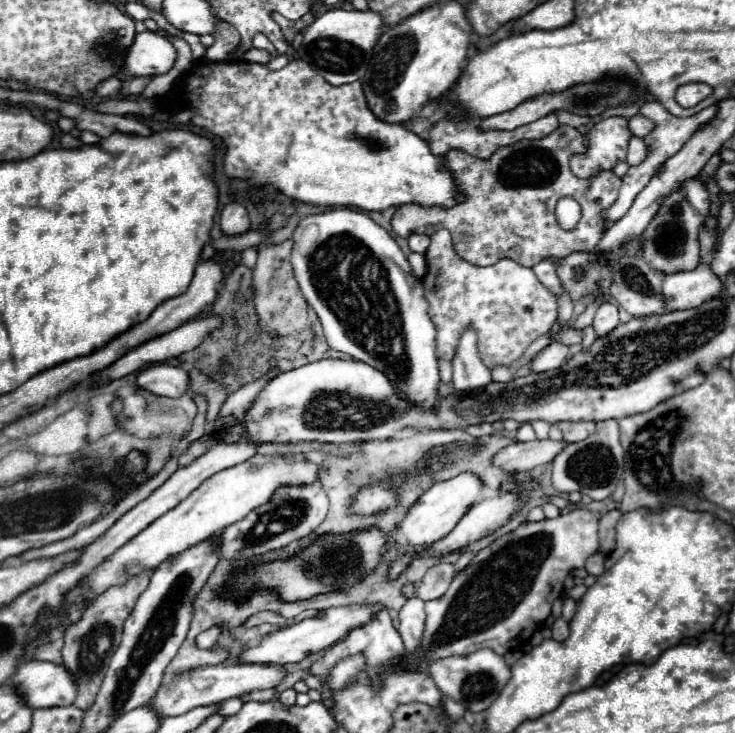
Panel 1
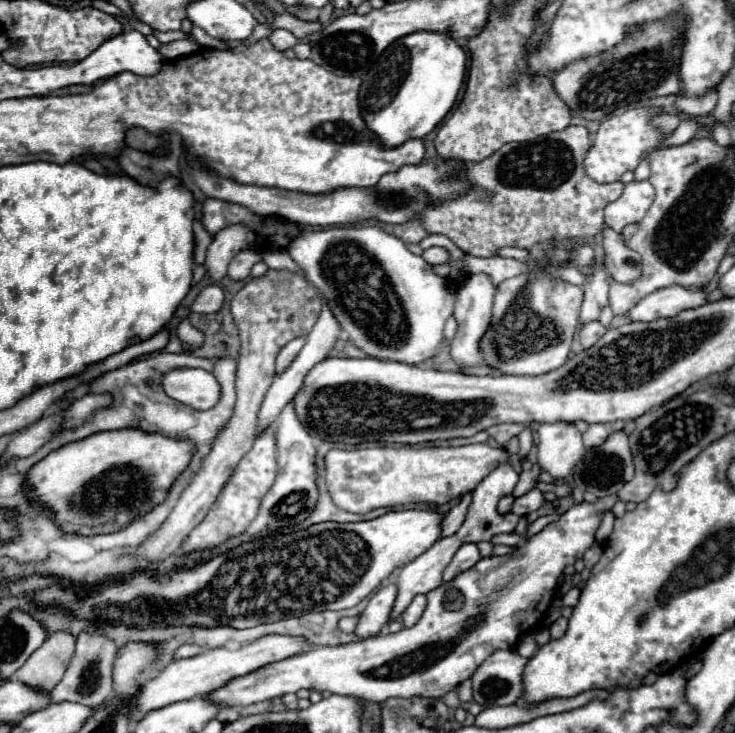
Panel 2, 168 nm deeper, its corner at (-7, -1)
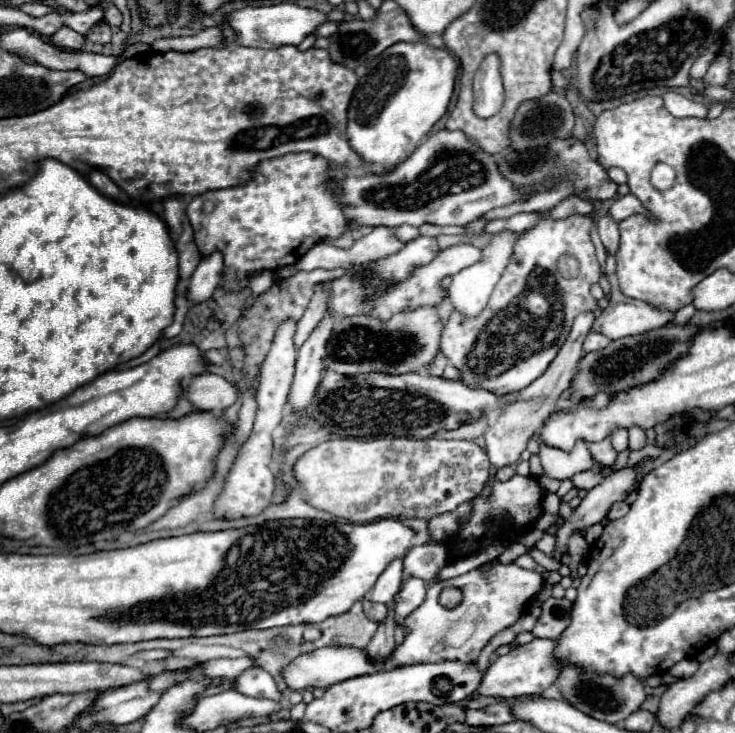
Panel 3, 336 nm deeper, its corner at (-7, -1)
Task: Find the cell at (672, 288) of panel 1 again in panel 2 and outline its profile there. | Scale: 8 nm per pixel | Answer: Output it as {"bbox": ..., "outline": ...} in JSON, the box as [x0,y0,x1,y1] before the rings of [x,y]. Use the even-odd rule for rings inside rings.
{"bbox":[629,286,707,322],"outline":[[[667,286],[659,288],[653,294],[645,296],[635,308],[629,310],[629,320],[651,322],[657,318],[671,318],[681,310],[697,308],[707,302],[707,294],[703,288],[687,288],[687,286]]]}

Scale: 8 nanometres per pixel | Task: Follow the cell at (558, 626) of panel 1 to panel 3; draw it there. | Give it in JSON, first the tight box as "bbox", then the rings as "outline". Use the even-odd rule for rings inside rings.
{"bbox":[531,598,573,640],"outline":[[[547,598],[543,604],[541,604],[543,612],[537,620],[537,624],[533,626],[531,634],[535,638],[551,638],[551,640],[557,640],[563,630],[569,626],[571,618],[571,608],[573,608],[573,602],[569,602],[567,598]]]}

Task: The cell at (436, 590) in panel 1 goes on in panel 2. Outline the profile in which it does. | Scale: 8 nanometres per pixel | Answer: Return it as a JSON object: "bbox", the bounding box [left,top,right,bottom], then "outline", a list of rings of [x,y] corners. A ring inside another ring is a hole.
{"bbox":[443,544,481,582],"outline":[[[467,544],[467,546],[461,546],[457,550],[457,554],[453,556],[453,560],[447,564],[447,568],[443,570],[443,582],[451,582],[455,580],[461,572],[469,570],[471,566],[475,566],[477,562],[481,560],[481,552],[475,544]]]}

